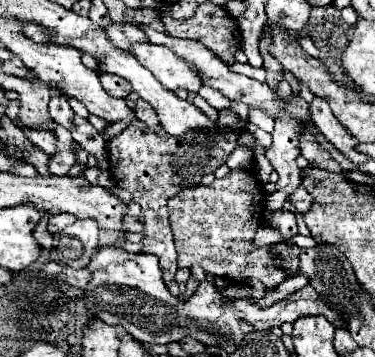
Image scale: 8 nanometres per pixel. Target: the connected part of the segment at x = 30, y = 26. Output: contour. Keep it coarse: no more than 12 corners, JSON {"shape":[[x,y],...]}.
{"shape":[[26,22],[23,32],[38,43],[50,34],[34,22]]}

